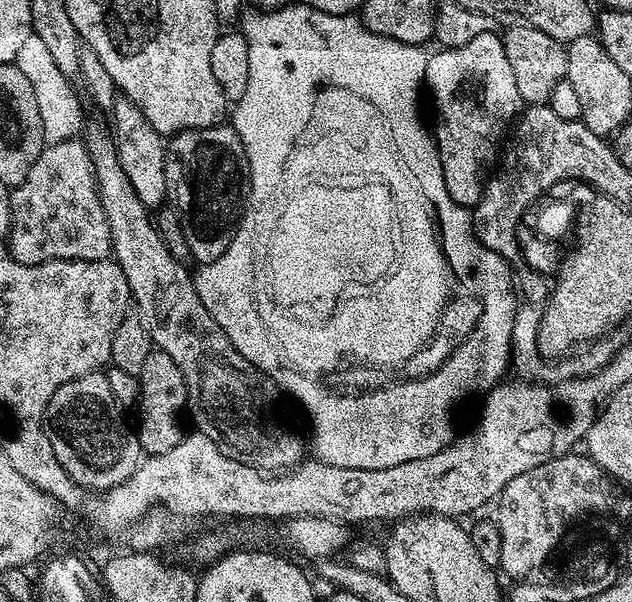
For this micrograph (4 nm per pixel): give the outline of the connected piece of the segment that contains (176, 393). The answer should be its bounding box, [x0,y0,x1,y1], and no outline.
[136,347,188,457]

